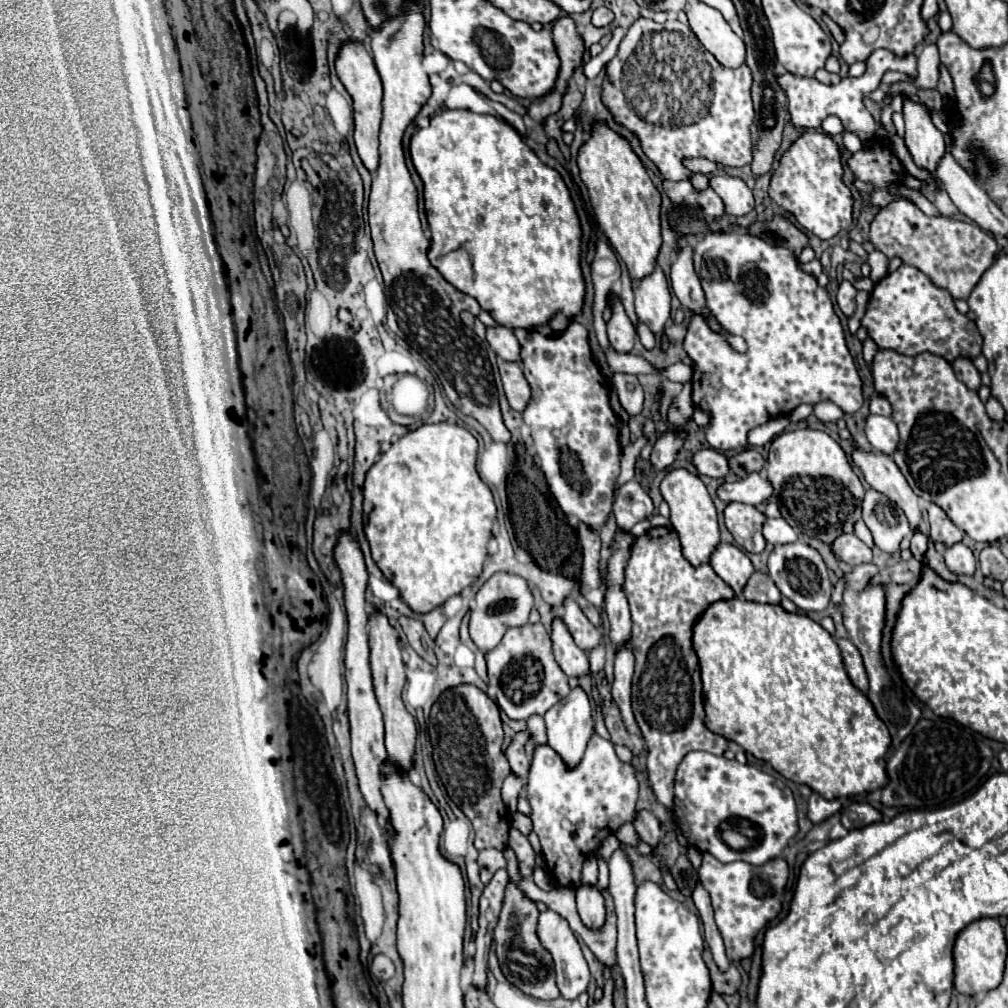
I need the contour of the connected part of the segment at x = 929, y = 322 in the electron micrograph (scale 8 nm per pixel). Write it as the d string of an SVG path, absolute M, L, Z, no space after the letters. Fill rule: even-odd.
M901 264L893 274L887 274L871 292L867 312L861 322L879 348L891 348L899 354L915 356L931 352L953 362L957 356L977 358L983 338L973 320L963 316L947 290L937 288L923 272Z

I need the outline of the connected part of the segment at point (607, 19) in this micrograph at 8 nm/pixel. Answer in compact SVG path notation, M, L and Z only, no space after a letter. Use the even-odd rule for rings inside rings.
M601 6L601 8L597 8L595 12L593 12L593 24L595 26L599 26L599 28L605 28L605 26L609 26L611 22L613 22L613 12L609 10L609 8L605 8L605 6Z

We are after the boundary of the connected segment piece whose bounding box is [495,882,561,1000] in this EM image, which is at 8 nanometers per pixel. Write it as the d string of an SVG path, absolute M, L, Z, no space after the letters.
M509 882L505 890L505 902L503 902L503 910L499 916L499 924L495 928L495 948L497 948L501 972L513 986L517 986L527 996L541 998L541 1000L553 1000L553 998L559 998L561 994L559 994L559 988L553 976L553 958L541 946L537 932L535 932L537 916L539 916L539 910L535 902L529 900L521 890L517 890L515 884Z

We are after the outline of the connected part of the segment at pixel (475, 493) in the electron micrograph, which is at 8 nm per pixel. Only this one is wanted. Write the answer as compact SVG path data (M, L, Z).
M437 422L407 432L391 446L391 450L381 454L365 476L363 510L371 556L383 576L397 586L403 602L417 614L439 608L445 600L471 586L481 574L497 506L491 490L479 478L475 462L477 440L473 434L457 424Z

